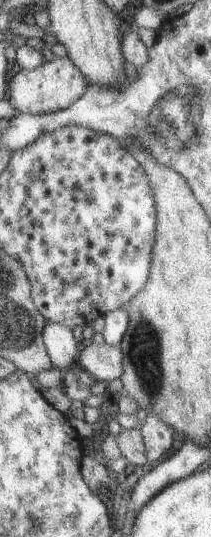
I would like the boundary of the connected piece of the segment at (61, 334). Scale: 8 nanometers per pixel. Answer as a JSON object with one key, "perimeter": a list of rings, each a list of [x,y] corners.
{"perimeter":[[[48,322],[44,326],[42,337],[52,364],[62,372],[69,370],[77,363],[75,356],[79,348],[74,343],[75,336],[73,336],[72,328]]]}

